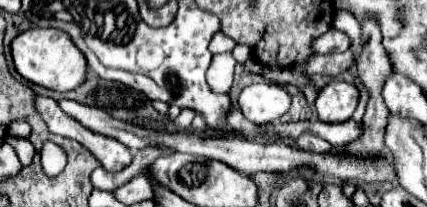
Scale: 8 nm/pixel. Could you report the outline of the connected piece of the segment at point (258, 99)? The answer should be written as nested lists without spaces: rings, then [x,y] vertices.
[[[255,83],[241,91],[239,109],[251,123],[273,123],[287,113],[291,97],[273,83]]]

